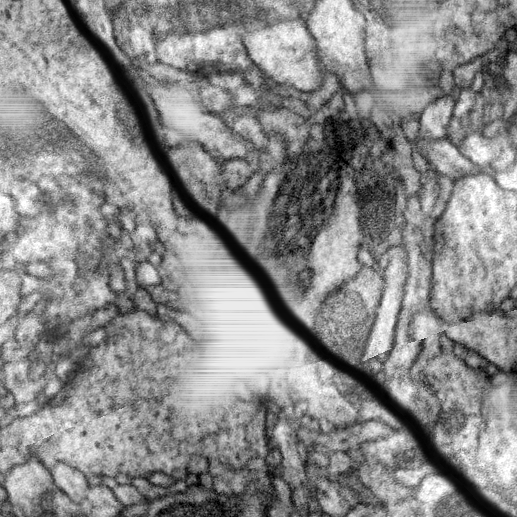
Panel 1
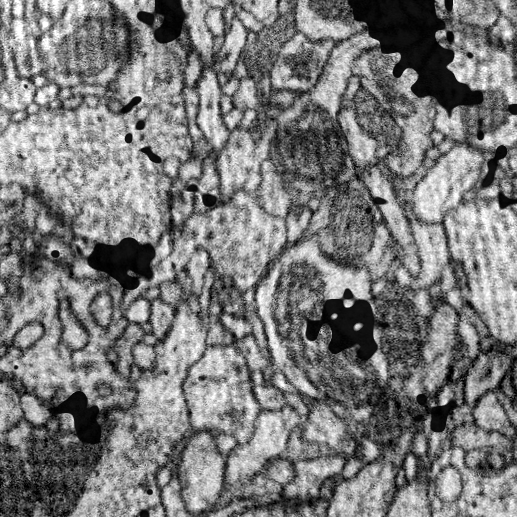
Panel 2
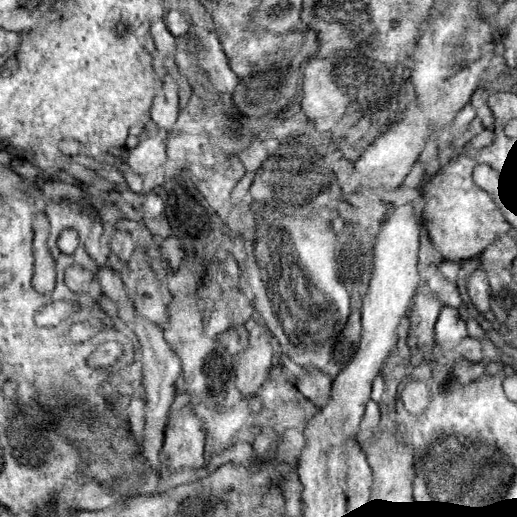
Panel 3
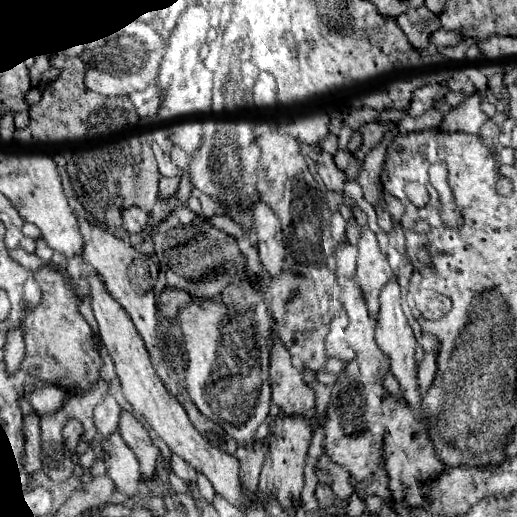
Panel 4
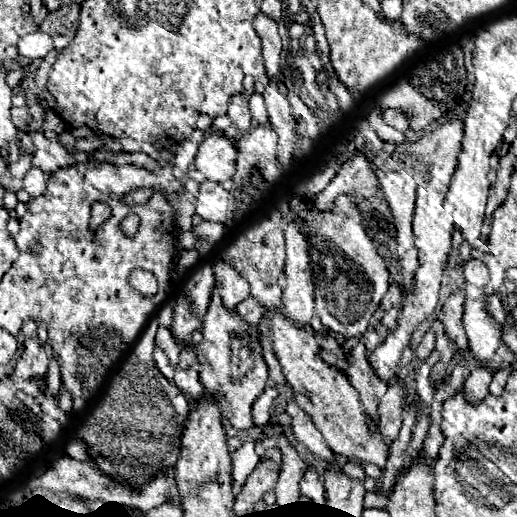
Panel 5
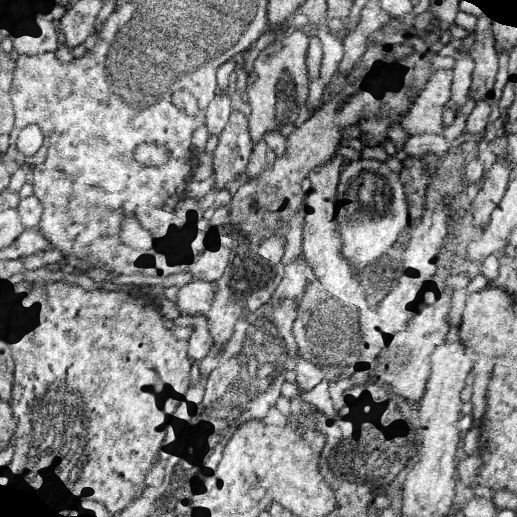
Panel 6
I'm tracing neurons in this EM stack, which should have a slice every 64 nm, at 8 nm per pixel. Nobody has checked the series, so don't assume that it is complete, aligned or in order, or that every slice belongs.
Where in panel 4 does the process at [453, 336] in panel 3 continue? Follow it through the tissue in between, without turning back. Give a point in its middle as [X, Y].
[122, 463]

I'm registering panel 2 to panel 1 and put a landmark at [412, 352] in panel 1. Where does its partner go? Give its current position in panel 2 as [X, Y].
[384, 177]

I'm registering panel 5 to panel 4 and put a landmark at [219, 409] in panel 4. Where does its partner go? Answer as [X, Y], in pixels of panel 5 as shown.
[365, 296]

